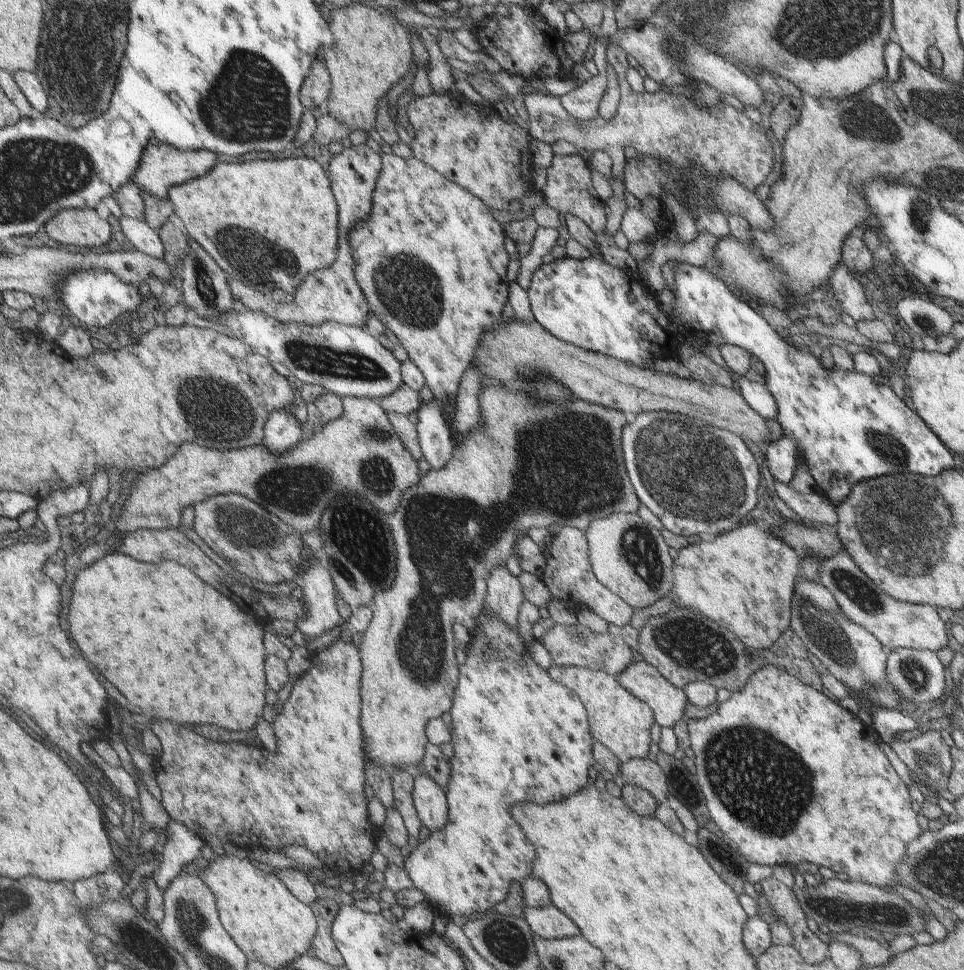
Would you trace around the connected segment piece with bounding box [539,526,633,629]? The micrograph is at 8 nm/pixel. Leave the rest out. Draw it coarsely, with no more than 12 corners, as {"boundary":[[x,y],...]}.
{"boundary":[[561,527],[539,578],[574,614],[629,624],[633,608],[597,580],[584,532]]}

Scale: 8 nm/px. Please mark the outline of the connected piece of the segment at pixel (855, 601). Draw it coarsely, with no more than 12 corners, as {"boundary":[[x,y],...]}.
{"boundary":[[845,551],[816,579],[891,651],[947,646],[935,607],[895,600]]}

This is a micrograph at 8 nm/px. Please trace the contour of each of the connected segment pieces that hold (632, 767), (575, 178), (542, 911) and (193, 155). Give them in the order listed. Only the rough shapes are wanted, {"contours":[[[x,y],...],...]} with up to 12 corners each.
{"contours":[[[633,757],[618,774],[665,803],[667,778],[657,763]],[[579,153],[555,155],[539,193],[553,210],[605,232],[605,203]],[[552,904],[523,908],[532,934],[564,939],[580,934],[577,925]],[[149,144],[133,183],[167,200],[210,173],[216,152]]]}

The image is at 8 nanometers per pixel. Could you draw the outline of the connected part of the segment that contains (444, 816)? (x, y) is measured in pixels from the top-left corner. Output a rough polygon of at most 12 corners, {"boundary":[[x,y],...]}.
{"boundary":[[427,774],[414,778],[420,823],[437,832],[449,819],[447,795]]}

